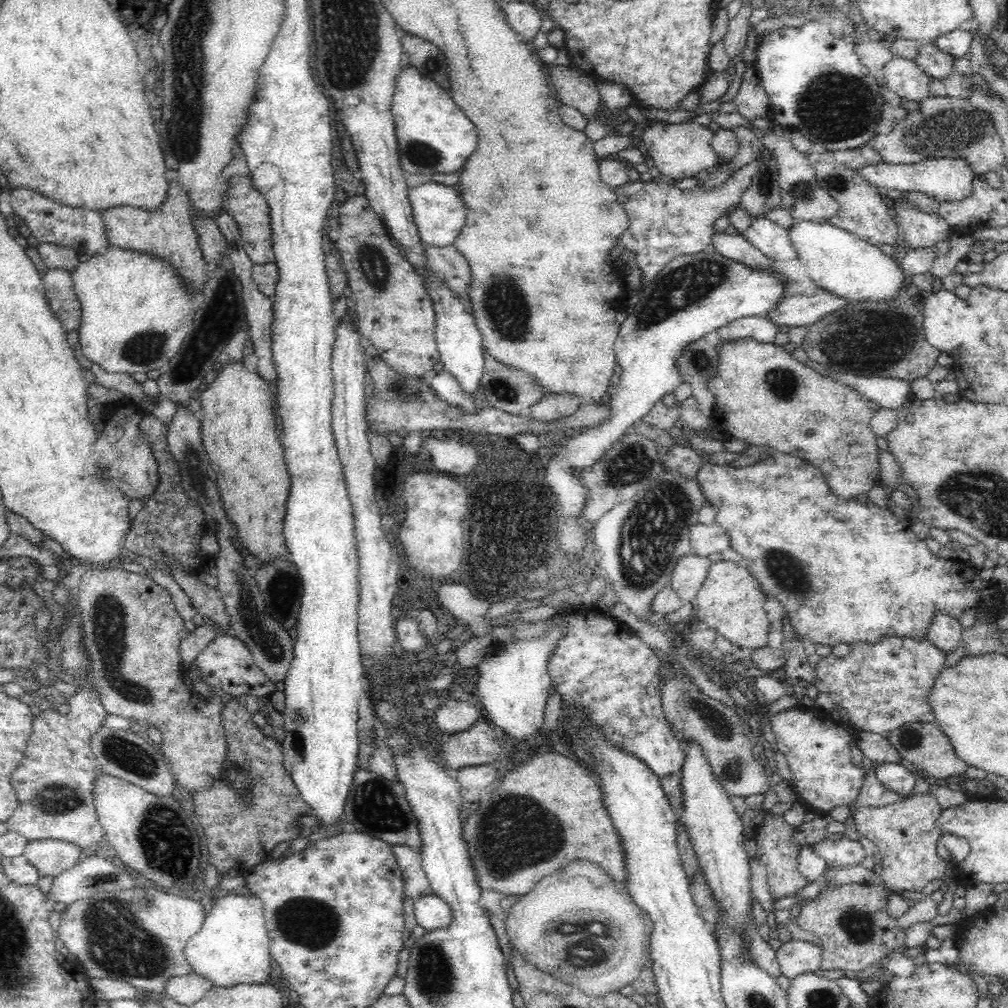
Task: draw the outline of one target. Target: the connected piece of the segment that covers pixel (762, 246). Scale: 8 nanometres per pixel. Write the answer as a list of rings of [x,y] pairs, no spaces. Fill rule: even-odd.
[[[766,219],[755,220],[744,236],[772,261],[784,262],[797,258],[797,252],[791,246],[787,233],[776,222]]]

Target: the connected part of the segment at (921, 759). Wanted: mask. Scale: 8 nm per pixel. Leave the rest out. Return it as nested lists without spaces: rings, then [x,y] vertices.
[[[911,722],[890,731],[886,737],[907,765],[916,772],[922,770],[927,772],[932,779],[946,779],[948,776],[959,776],[966,772],[966,769],[969,767],[955,754],[950,739],[942,732],[942,729],[936,722]]]

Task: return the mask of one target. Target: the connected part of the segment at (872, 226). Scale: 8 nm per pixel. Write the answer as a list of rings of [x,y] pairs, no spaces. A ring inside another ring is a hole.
[[[812,151],[807,153],[806,158],[813,166],[820,186],[838,203],[837,214],[830,219],[824,220],[835,228],[842,228],[865,240],[868,244],[896,244],[902,238],[901,229],[896,225],[889,210],[886,199],[878,196],[872,185],[864,180],[855,170],[846,165],[838,164],[831,154],[816,154]]]

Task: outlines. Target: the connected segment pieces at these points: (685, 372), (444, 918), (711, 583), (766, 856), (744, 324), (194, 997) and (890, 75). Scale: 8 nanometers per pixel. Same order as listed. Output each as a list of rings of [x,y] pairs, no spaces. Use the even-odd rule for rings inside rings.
[[[700,339],[691,342],[682,353],[682,358],[678,360],[678,370],[684,383],[691,387],[690,394],[694,396],[699,404],[698,407],[704,417],[712,417],[715,411],[715,396],[708,390],[707,382],[717,375],[720,360],[714,356],[714,346],[710,346],[706,340]]]
[[[434,894],[417,898],[412,908],[417,925],[426,931],[446,928],[452,922],[450,904]]]
[[[738,561],[712,562],[707,578],[695,597],[693,619],[713,629],[718,636],[724,636],[733,648],[762,648],[767,645],[770,622],[764,611],[766,598],[747,571],[744,563]]]
[[[769,814],[759,825],[758,830],[756,829],[758,851],[755,853],[755,857],[766,868],[769,893],[774,901],[793,896],[795,892],[807,885],[806,879],[796,869],[796,856],[800,849],[790,846],[793,828],[782,821],[781,815],[771,816]]]
[[[760,316],[738,319],[715,331],[724,343],[746,337],[760,341],[762,344],[770,344],[774,342],[780,330],[779,326],[770,319]]]
[[[193,972],[183,977],[172,977],[165,987],[165,992],[171,999],[190,1007],[205,997],[206,993],[211,991],[214,986],[209,980]]]
[[[893,55],[884,65],[883,78],[888,91],[900,99],[920,103],[932,97],[930,93],[932,78],[920,70],[913,60]]]

